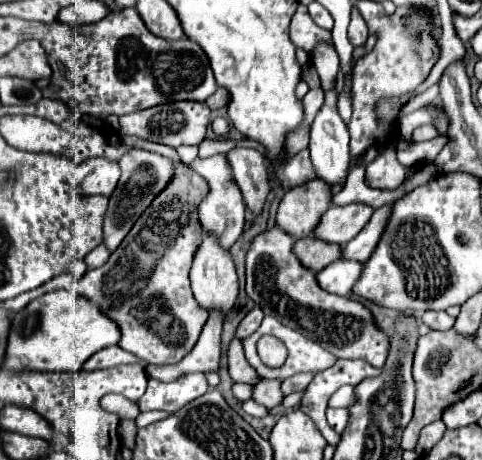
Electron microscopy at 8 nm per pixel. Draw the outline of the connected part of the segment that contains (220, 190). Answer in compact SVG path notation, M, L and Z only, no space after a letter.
M215 155L209 159L197 157L189 167L193 171L197 171L199 175L203 175L211 187L211 191L205 195L203 203L199 203L199 209L197 209L201 223L219 237L219 243L225 249L231 249L231 245L237 241L237 237L241 235L241 231L245 227L245 203L243 203L243 197L241 197L237 183L233 181L227 157L225 155Z

